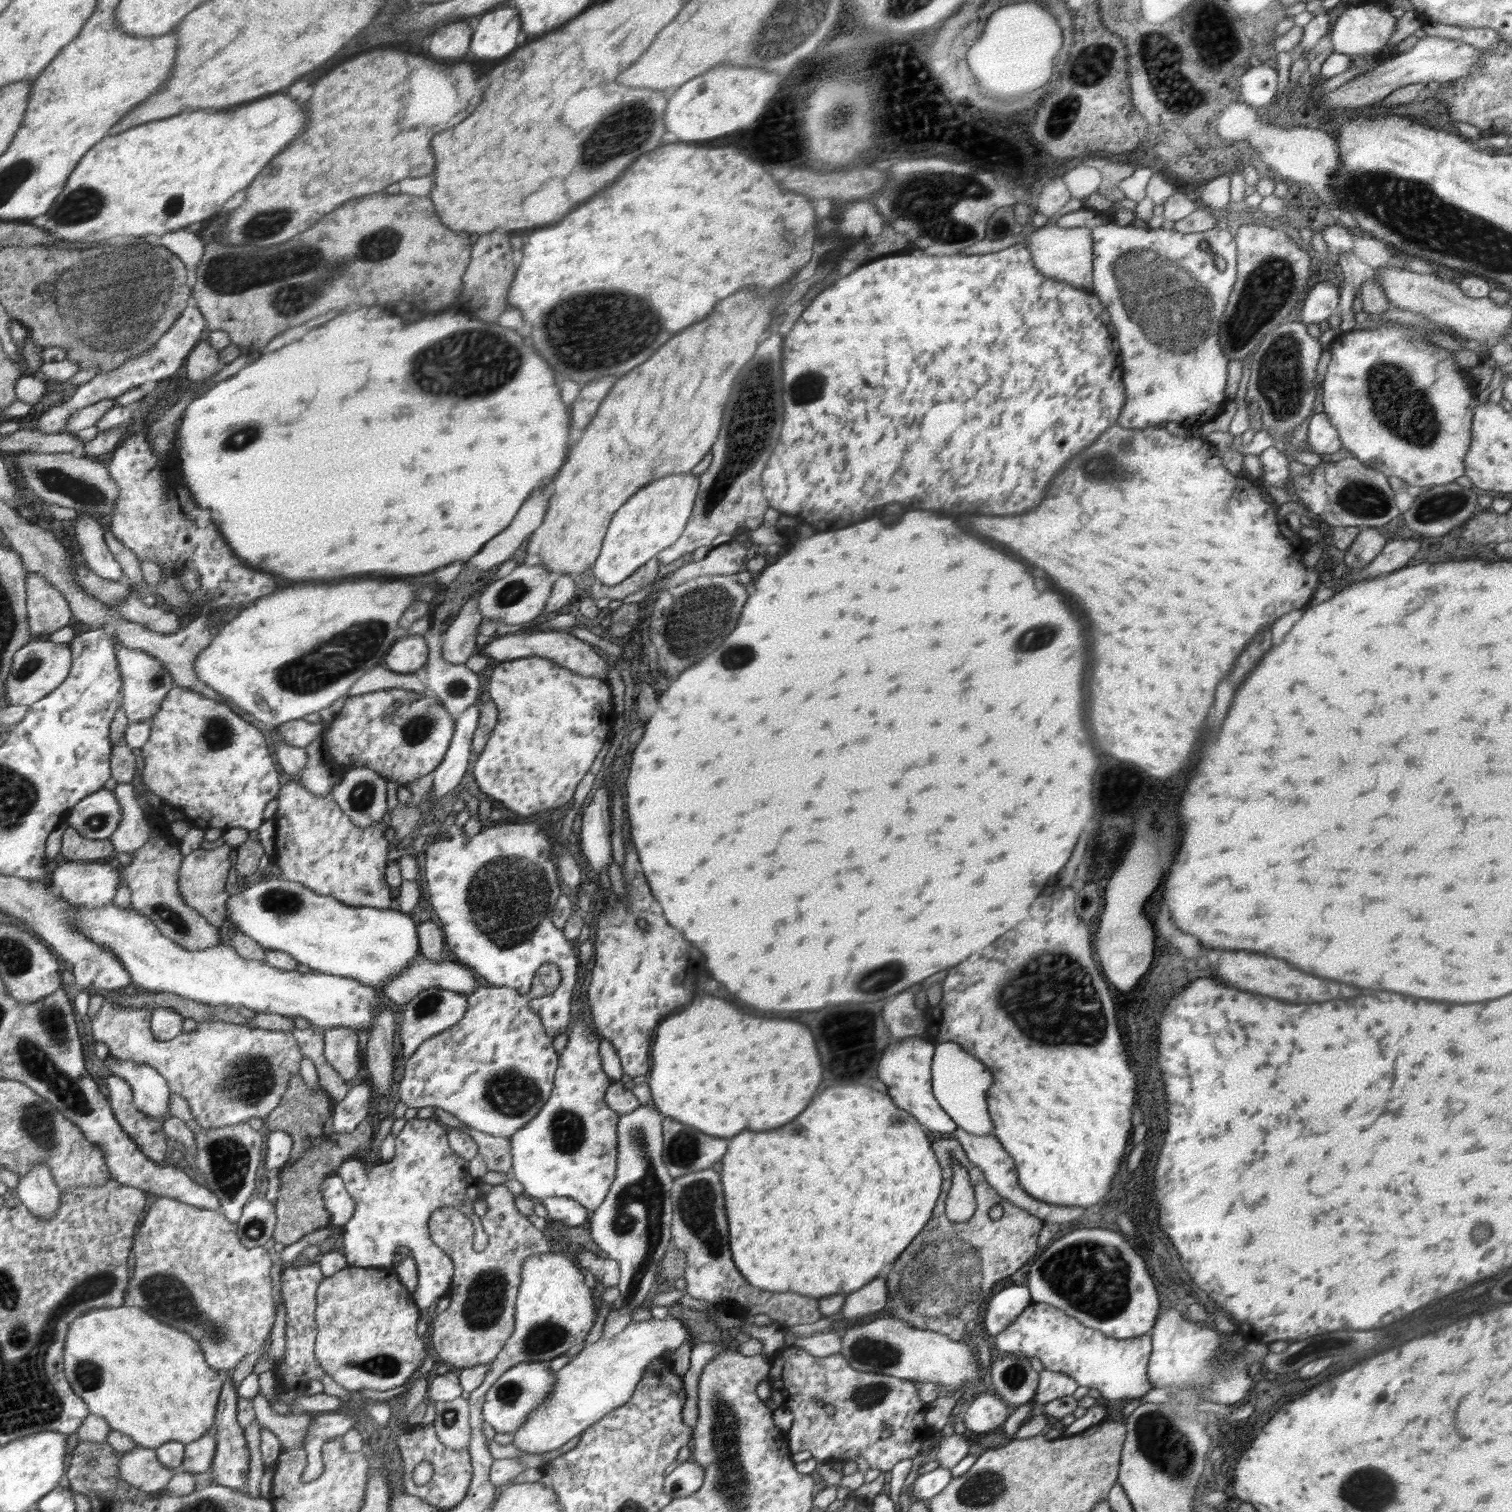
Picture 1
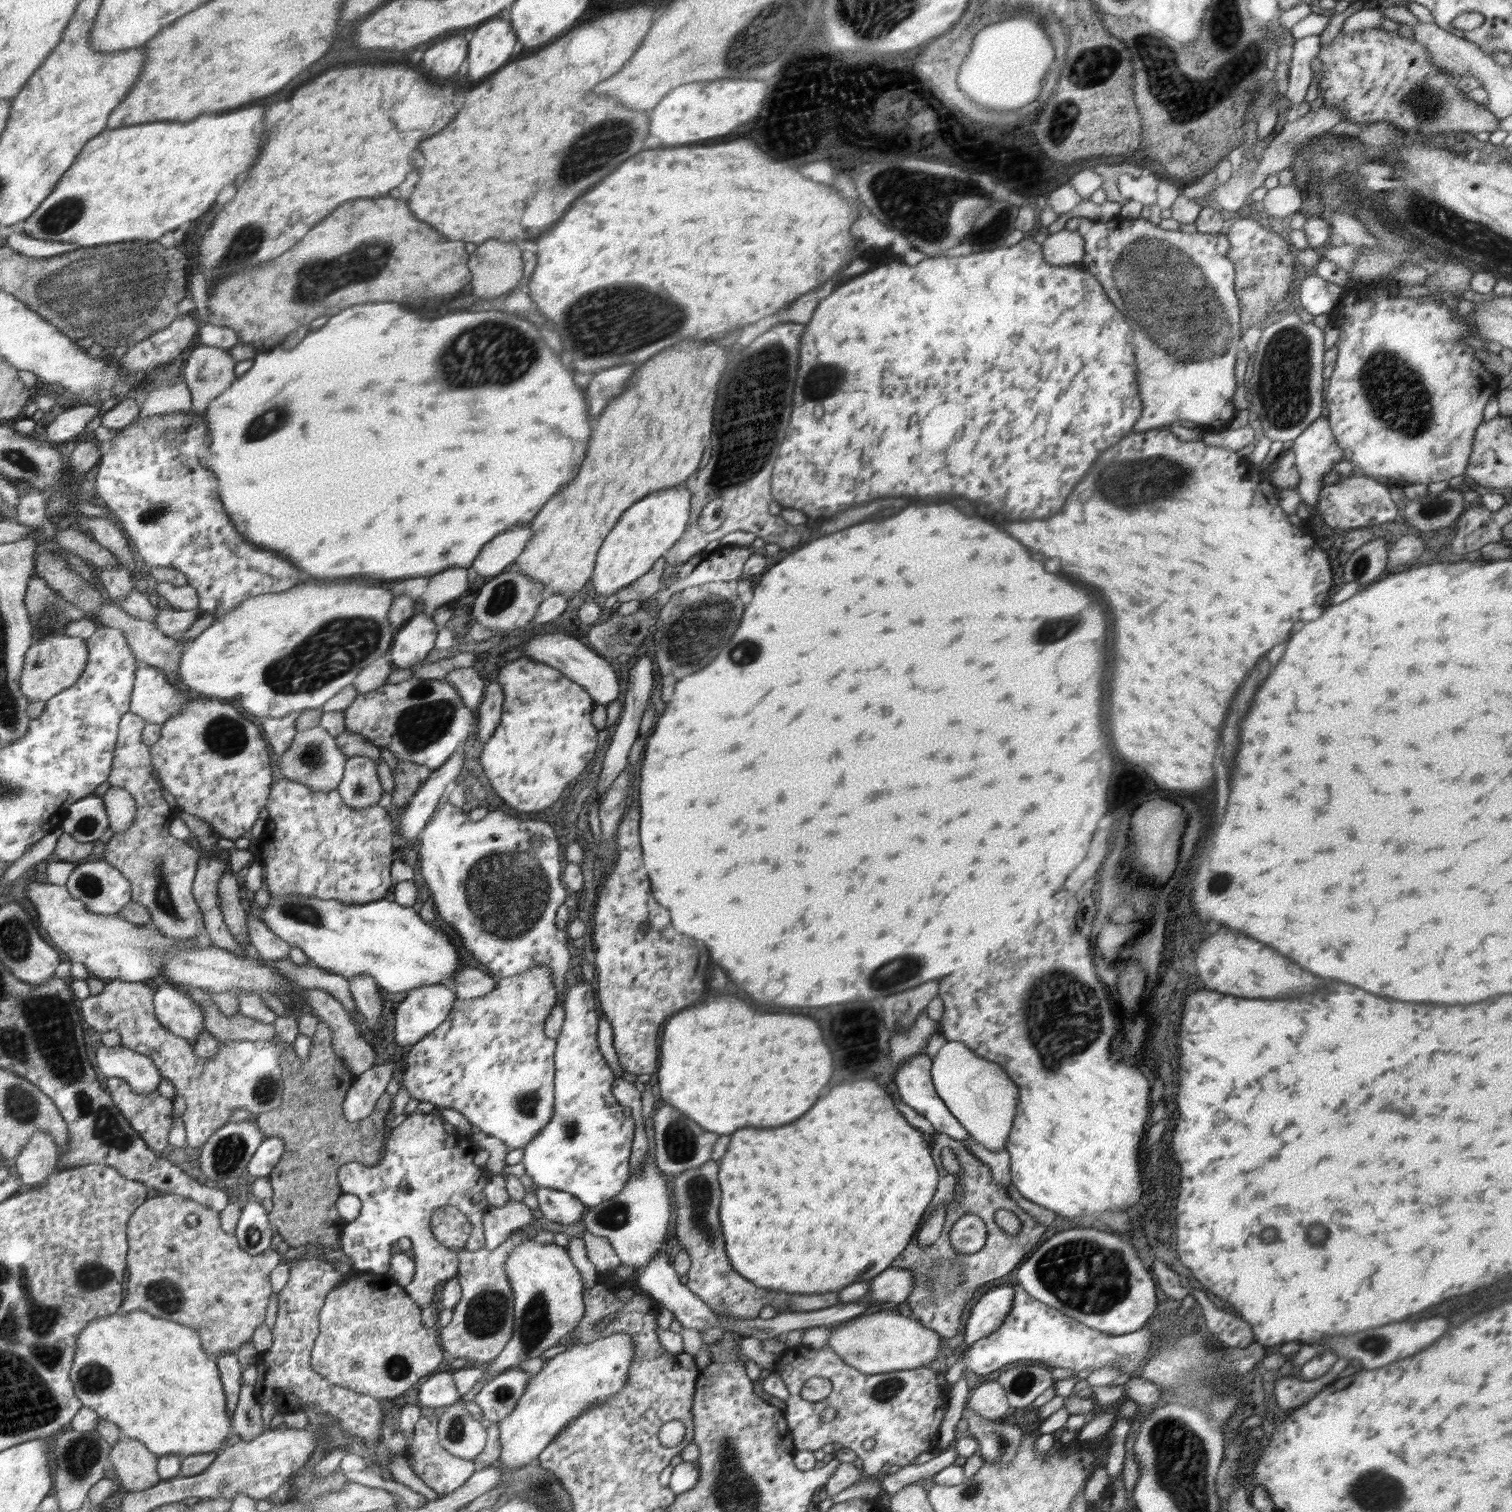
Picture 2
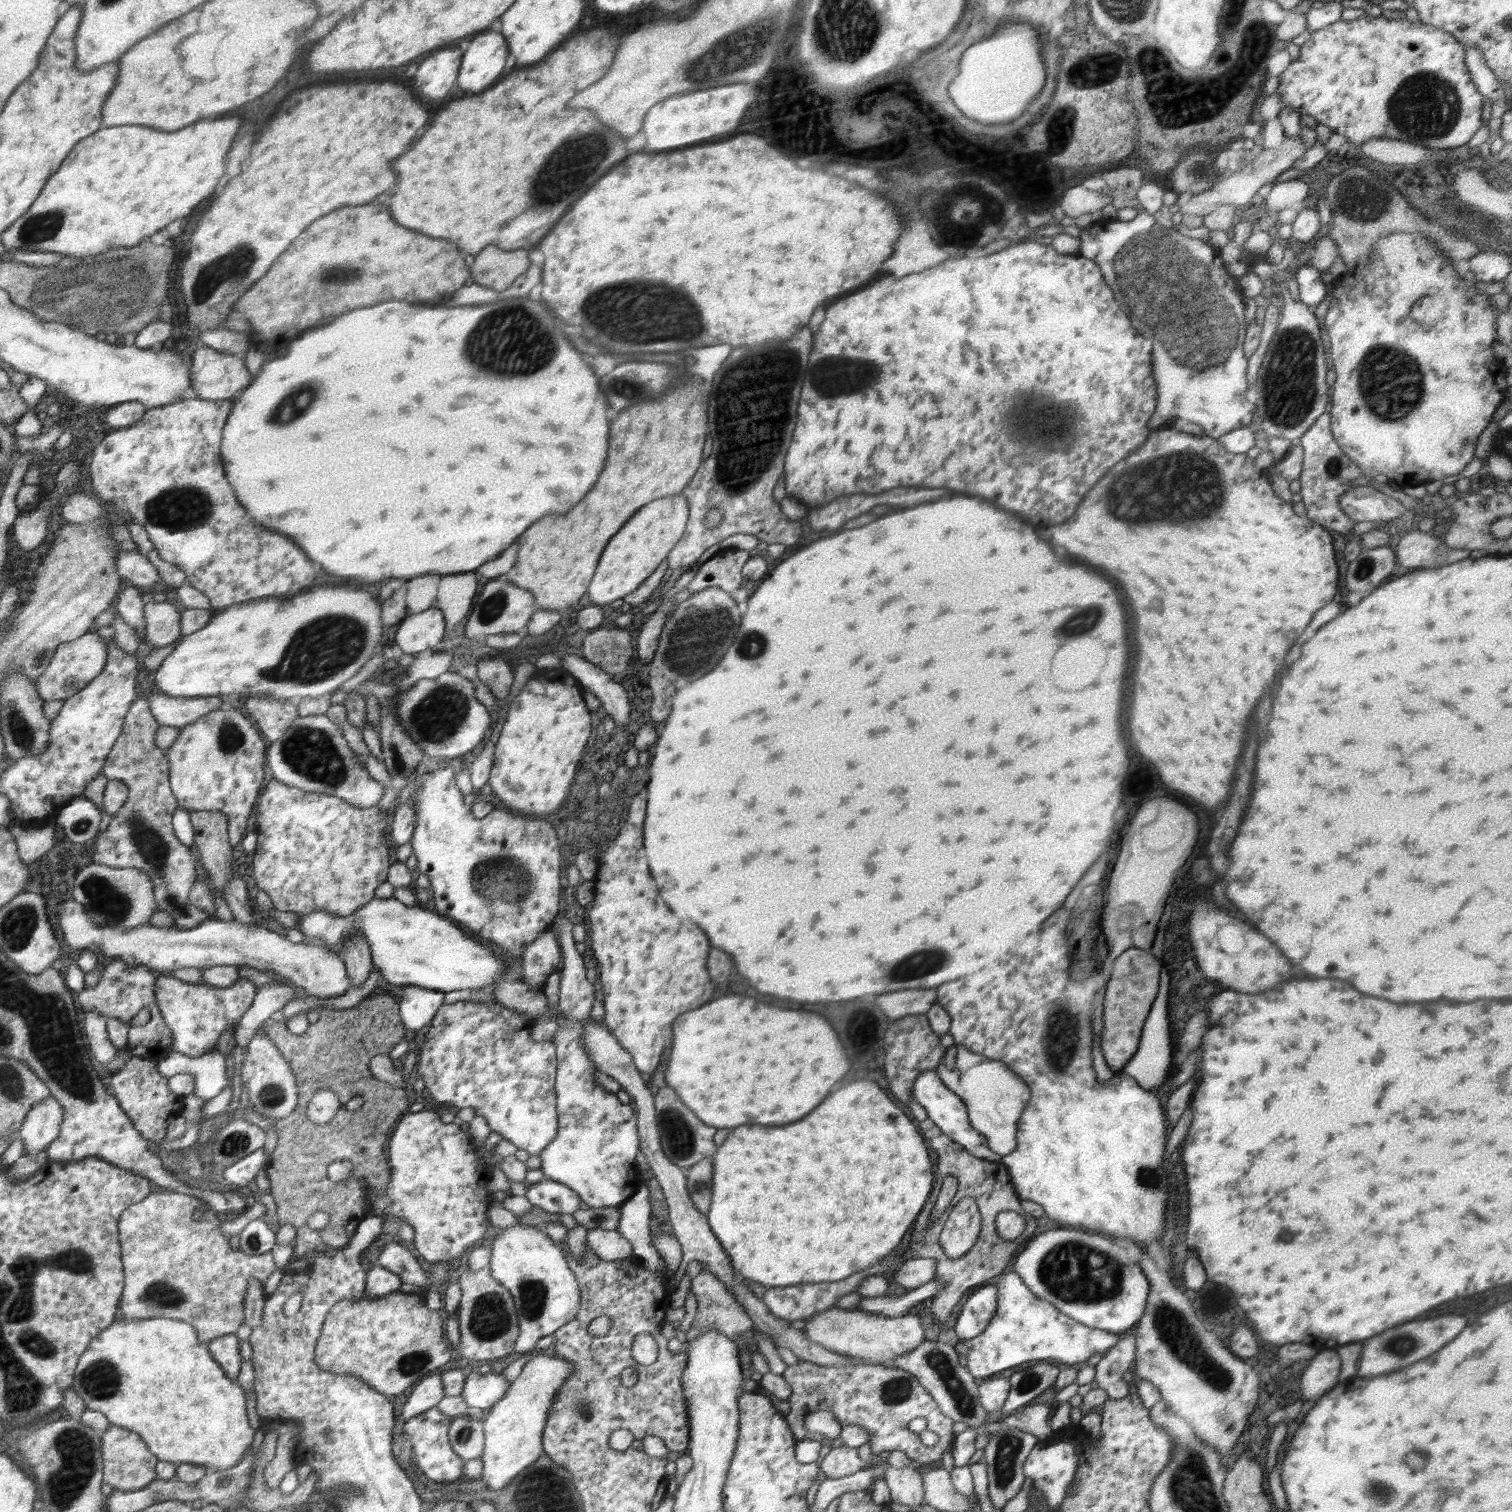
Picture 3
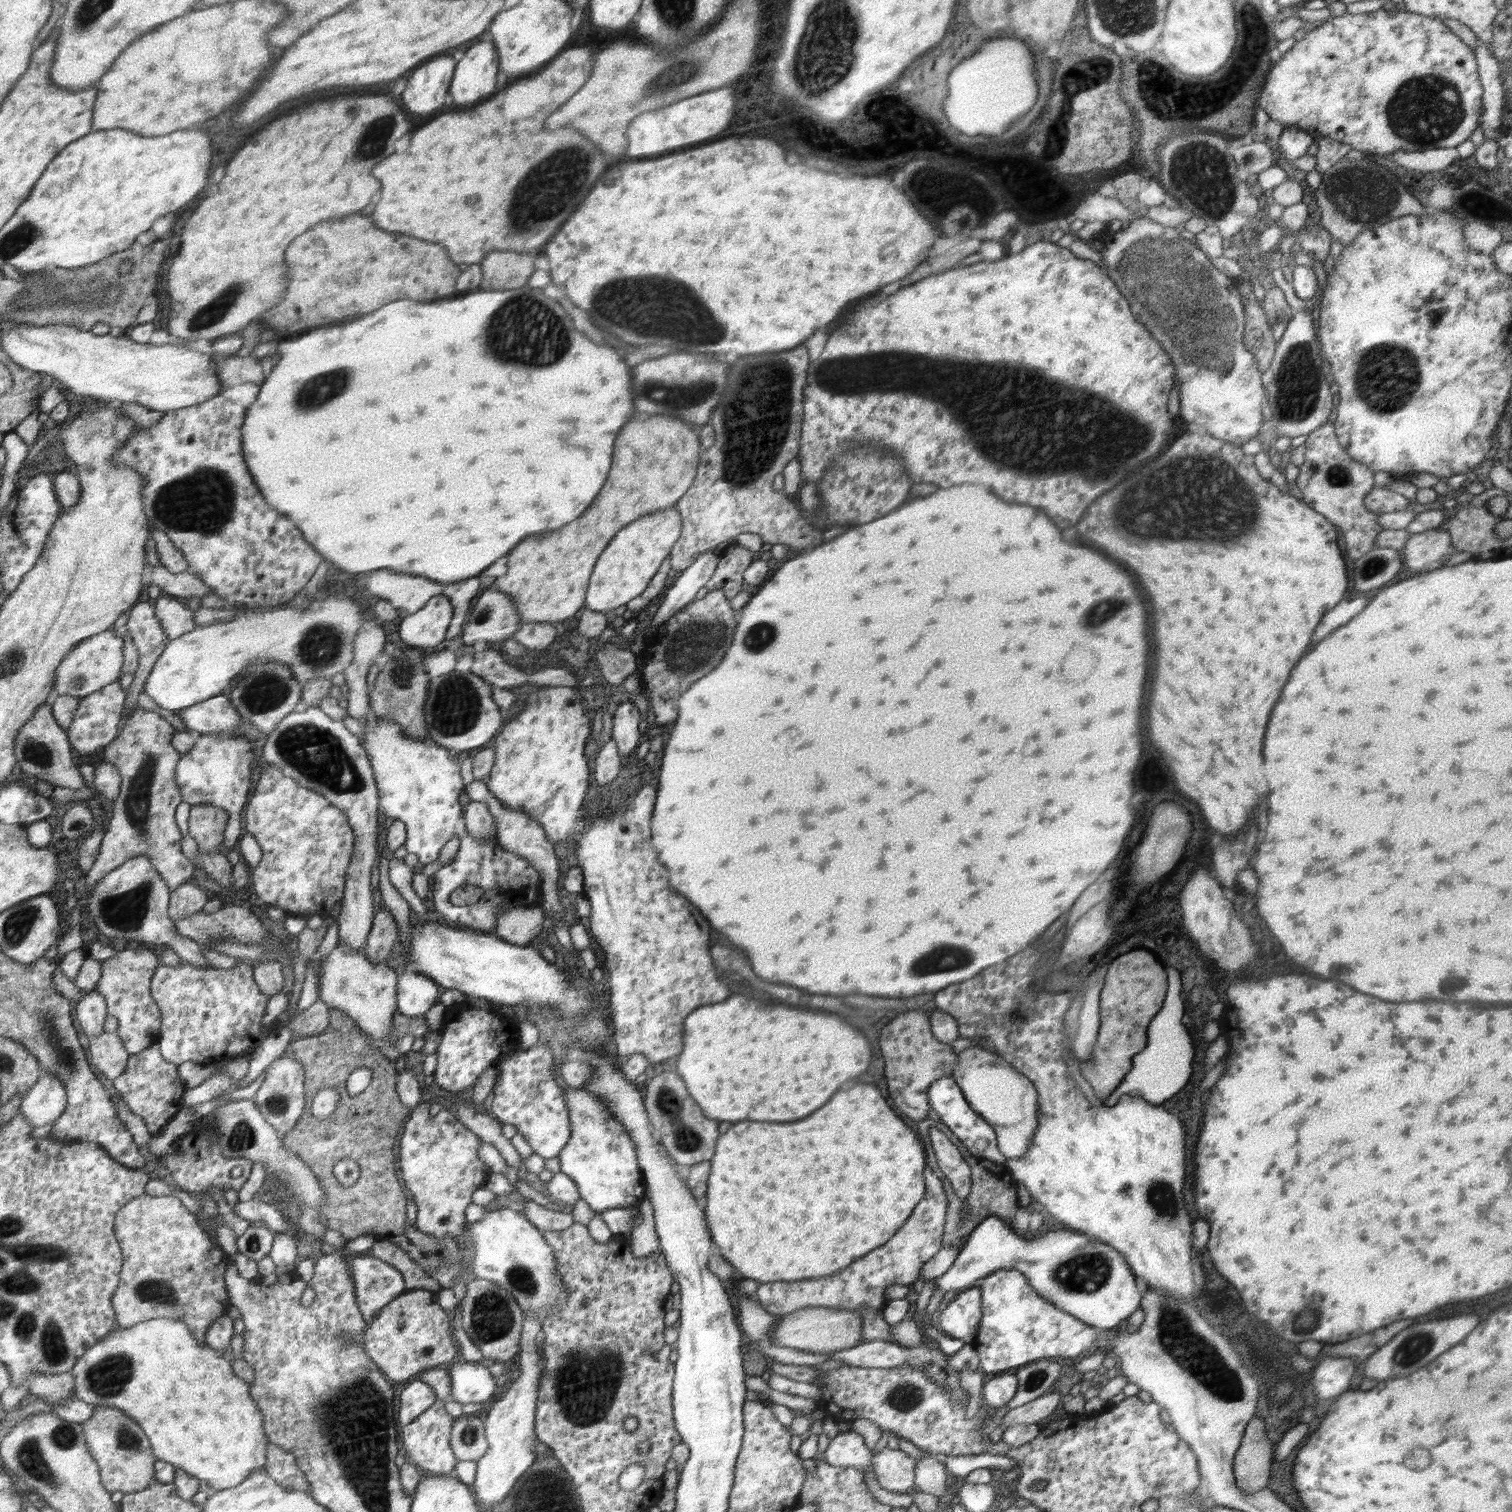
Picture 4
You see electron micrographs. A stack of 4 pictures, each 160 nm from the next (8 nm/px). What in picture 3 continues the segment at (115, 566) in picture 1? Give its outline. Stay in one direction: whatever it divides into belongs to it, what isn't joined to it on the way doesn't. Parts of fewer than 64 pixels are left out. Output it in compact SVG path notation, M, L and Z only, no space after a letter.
M124 584L123 588L119 590L119 597L116 598L116 609L126 624L132 628L136 628L136 636L140 638L140 642L147 641L145 638L145 620L144 620L144 602L140 597L140 592L136 586Z

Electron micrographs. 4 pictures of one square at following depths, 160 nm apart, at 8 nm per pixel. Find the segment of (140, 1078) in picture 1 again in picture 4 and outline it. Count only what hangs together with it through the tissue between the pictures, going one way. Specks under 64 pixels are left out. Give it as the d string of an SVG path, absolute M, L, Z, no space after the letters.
M98 991L86 994L76 1006L76 1021L84 1039L98 1038L104 1033L107 1016L106 999Z

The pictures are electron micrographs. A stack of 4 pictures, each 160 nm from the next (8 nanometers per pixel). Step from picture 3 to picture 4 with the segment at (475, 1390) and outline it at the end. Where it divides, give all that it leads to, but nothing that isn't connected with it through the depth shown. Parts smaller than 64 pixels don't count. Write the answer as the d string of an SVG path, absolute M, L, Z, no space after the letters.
M458 1361L447 1368L452 1381L451 1400L460 1404L483 1403L494 1394L496 1382L486 1368L486 1362Z

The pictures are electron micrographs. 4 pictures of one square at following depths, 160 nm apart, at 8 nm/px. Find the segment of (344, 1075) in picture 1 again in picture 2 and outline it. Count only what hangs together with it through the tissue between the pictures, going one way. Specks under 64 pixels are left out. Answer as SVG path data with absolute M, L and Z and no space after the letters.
M301 989L301 992L301 994L295 992L295 994L291 995L291 998L303 998L304 1002L312 1009L312 1014L320 1017L320 1022L328 1023L328 1027L331 1027L331 1042L334 1042L334 1051L339 1055L339 1058L343 1058L343 1064L351 1071L354 1078L360 1076L360 1074L366 1072L369 1068L372 1068L376 1058L373 1044L368 1042L364 1036L361 1036L359 1029L352 1026L352 1020L349 1017L350 1013L345 1010L340 1002L334 999L330 993L322 990L304 991Z

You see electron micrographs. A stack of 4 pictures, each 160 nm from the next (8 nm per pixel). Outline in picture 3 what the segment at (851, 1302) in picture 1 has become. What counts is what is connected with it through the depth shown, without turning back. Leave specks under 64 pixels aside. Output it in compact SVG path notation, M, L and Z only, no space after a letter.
M913 1258L900 1265L889 1275L892 1284L900 1284L904 1290L914 1290L935 1278L937 1260Z

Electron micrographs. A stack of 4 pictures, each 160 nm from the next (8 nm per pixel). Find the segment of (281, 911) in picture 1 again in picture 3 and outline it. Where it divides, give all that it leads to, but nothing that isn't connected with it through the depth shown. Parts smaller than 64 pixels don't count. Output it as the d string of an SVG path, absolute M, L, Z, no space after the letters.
M393 896L389 898L372 898L354 913L340 917L328 910L315 910L311 913L300 915L298 928L304 936L317 938L317 943L332 951L339 952L342 943L353 932L359 932L371 947L372 963L380 971L382 978L388 984L406 989L408 986L418 986L424 989L433 989L449 993L456 990L478 990L492 987L496 980L500 980L508 972L508 962L492 951L492 945L480 944L468 937L449 919L441 917L434 911L429 911L422 905L406 906Z

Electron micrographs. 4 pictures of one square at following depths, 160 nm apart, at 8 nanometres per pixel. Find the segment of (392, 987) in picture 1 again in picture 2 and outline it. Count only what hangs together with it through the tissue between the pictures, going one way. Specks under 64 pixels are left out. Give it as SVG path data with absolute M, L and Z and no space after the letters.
M464 967L458 976L454 976L454 983L450 986L456 990L459 1000L466 1000L494 992L496 984L498 980L492 975L476 968Z

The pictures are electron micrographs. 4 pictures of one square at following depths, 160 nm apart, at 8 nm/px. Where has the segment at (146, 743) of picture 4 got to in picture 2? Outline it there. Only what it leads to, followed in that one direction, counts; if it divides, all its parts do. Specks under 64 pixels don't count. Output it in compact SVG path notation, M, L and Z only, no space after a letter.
M128 711L119 722L118 744L115 746L114 765L108 782L111 786L119 786L131 791L137 804L137 814L131 828L124 832L114 832L114 835L104 847L104 860L117 868L131 884L131 900L145 906L151 916L151 925L170 938L197 939L206 929L203 911L199 909L196 898L191 893L194 885L195 874L198 870L201 852L190 847L186 840L177 839L168 834L168 826L172 820L173 808L162 798L162 790L158 782L152 778L152 765L150 764L151 752L148 744L143 742L143 728L147 722L138 714Z

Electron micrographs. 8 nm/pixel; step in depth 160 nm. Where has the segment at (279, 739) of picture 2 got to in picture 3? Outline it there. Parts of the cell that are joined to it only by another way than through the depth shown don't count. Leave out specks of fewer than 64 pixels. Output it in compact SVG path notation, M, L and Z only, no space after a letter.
M269 696L244 699L244 709L268 740L279 740L296 721L299 710L292 700L275 700Z

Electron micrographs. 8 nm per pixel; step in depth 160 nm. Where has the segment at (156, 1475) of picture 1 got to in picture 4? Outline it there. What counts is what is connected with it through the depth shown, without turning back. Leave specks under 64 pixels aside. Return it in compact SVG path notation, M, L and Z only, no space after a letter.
M95 1406L93 1417L81 1425L84 1438L87 1438L88 1450L103 1471L103 1484L108 1491L124 1494L140 1492L157 1482L155 1465L159 1458L156 1458L142 1428L127 1414L117 1408Z

